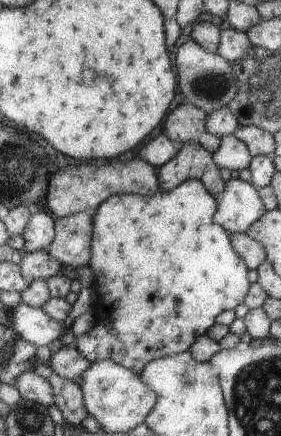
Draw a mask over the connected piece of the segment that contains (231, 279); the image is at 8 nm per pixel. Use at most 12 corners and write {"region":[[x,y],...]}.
{"region":[[201,180],[92,213],[109,325],[73,346],[140,373],[247,297]]}

